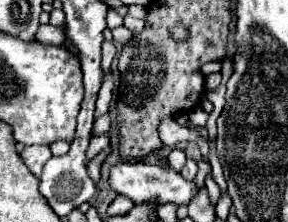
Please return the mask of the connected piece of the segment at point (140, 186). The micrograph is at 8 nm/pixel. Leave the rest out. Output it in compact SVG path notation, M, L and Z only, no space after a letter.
M116 163L110 169L110 187L124 197L130 197L134 203L144 203L144 201L156 201L158 203L176 203L176 205L188 205L196 193L200 191L200 187L194 181L186 181L182 179L180 173L176 173L174 169L162 169L156 165L148 165L148 163Z

